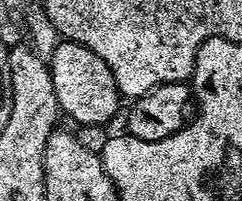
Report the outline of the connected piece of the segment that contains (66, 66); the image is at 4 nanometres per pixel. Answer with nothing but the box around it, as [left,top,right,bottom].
[47,40,123,126]

